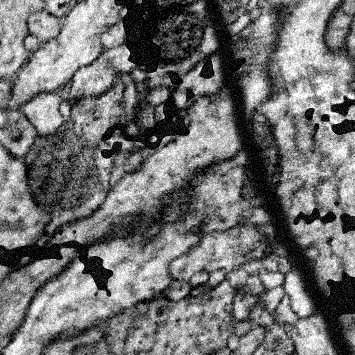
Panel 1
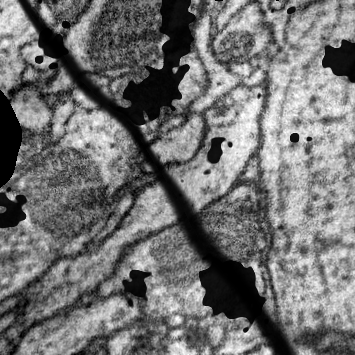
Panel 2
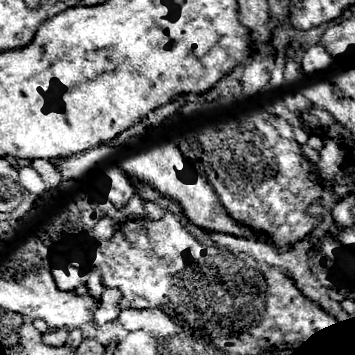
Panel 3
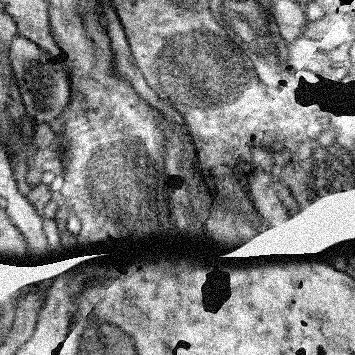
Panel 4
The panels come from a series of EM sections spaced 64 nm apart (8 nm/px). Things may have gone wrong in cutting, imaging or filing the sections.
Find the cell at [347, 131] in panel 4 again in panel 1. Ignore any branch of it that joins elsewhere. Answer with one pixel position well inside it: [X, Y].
[115, 36]

